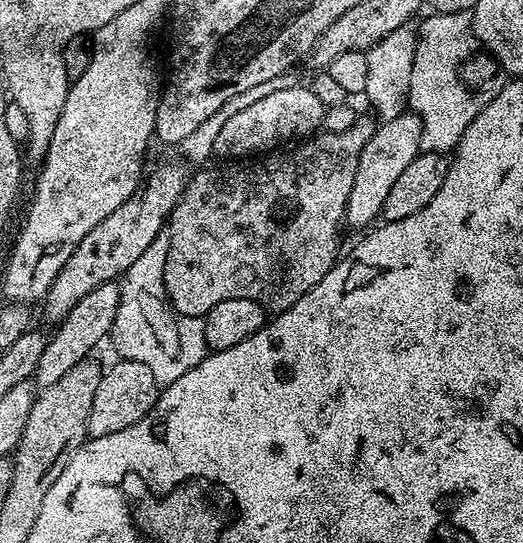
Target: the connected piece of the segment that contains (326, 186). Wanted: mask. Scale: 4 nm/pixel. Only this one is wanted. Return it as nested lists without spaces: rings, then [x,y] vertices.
[[[357,119],[354,127],[350,127],[341,133],[330,133],[325,131],[320,136],[319,142],[305,146],[305,149],[296,149],[296,153],[288,153],[288,157],[272,157],[272,161],[264,161],[264,165],[252,165],[252,169],[228,169],[221,164],[216,169],[204,169],[201,173],[193,172],[188,178],[188,183],[180,201],[172,209],[172,214],[167,220],[166,236],[168,239],[168,254],[166,255],[166,291],[168,302],[173,310],[181,318],[199,317],[203,318],[210,307],[222,303],[222,299],[250,299],[258,301],[268,311],[279,311],[288,309],[302,295],[306,295],[336,265],[342,256],[340,249],[340,225],[345,224],[345,213],[347,211],[347,200],[350,199],[351,188],[354,187],[354,177],[358,175],[358,163],[360,153],[370,142],[374,130],[371,124],[364,119]]]

